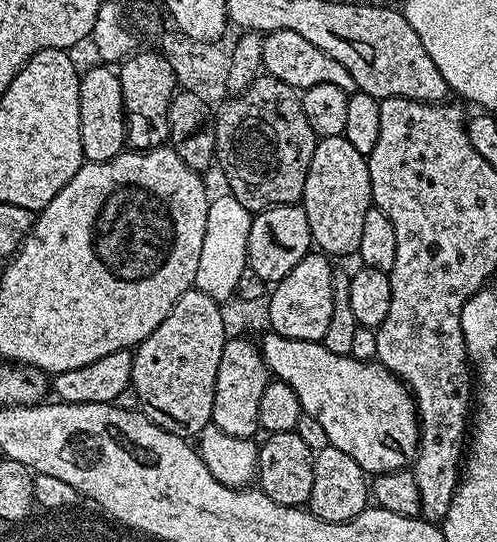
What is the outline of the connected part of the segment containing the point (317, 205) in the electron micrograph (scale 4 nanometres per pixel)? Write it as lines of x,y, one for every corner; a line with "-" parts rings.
343,134
319,138
312,153
300,205
308,217
313,246
327,256
358,254
360,236
364,234
364,216
374,201
366,160
367,156
356,153

